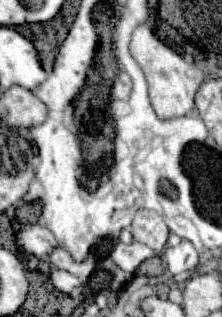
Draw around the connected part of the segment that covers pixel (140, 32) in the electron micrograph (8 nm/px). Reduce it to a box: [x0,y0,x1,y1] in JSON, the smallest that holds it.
[130,24,204,118]

